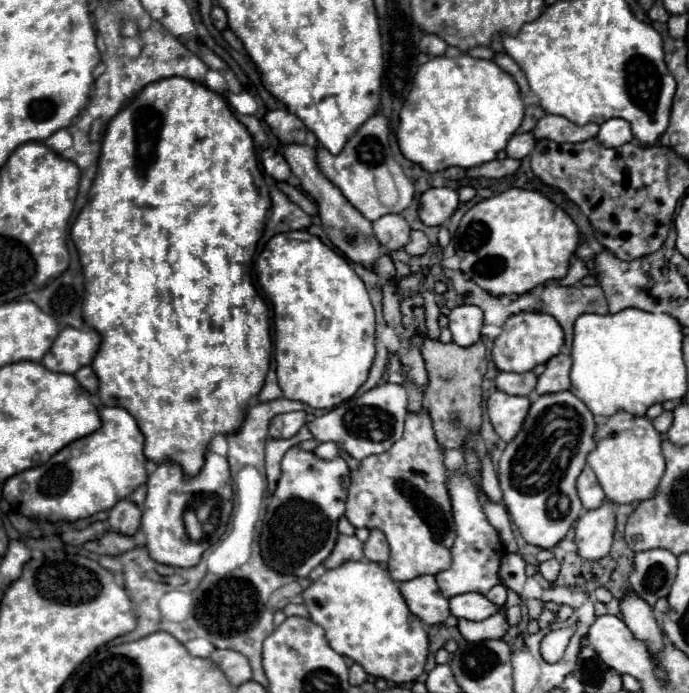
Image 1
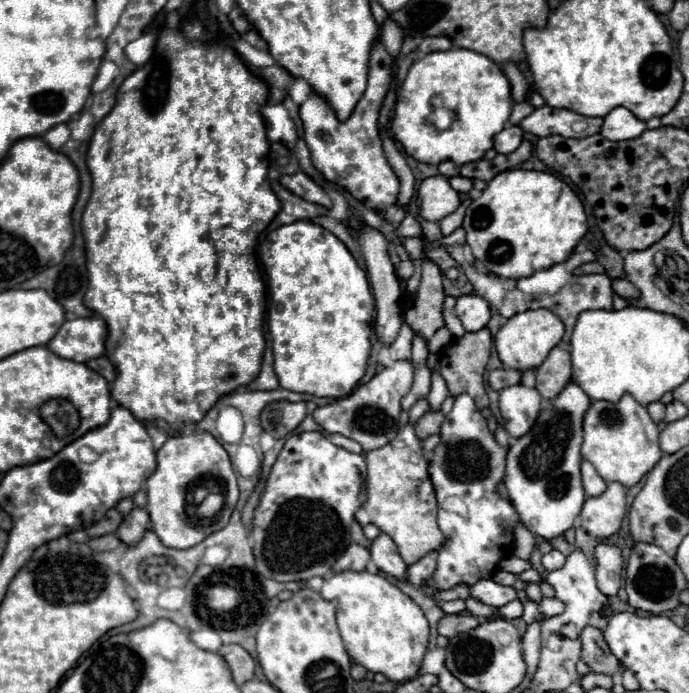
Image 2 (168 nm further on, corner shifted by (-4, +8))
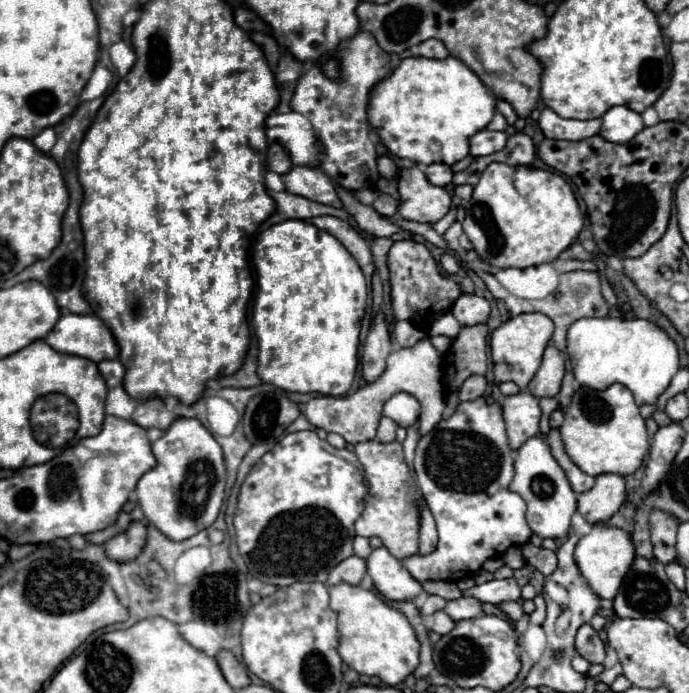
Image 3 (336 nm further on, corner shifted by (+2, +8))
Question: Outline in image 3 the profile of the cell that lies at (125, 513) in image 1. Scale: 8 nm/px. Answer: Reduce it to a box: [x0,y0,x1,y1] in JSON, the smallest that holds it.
[104,522,146,562]

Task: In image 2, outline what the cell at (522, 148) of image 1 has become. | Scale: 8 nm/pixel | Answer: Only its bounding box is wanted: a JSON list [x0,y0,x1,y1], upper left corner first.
[494,126,524,154]

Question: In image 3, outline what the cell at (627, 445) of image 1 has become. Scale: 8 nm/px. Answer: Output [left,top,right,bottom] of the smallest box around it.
[560,384,650,476]

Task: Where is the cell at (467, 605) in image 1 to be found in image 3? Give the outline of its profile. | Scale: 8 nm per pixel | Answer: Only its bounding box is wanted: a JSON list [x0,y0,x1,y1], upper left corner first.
[462,578,520,604]

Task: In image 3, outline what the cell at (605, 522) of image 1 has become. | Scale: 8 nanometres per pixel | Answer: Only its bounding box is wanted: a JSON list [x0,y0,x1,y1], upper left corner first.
[578,474,626,524]

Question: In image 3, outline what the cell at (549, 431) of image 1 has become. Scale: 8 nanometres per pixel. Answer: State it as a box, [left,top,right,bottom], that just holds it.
[510,434,576,538]

